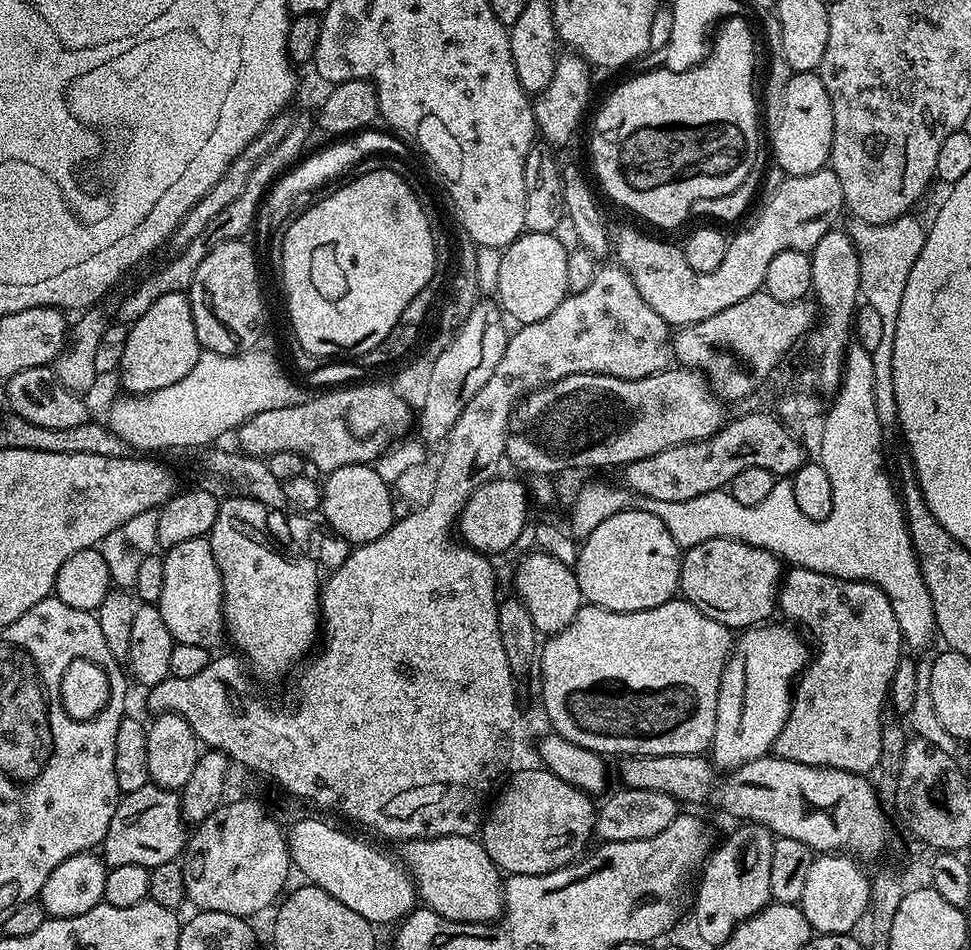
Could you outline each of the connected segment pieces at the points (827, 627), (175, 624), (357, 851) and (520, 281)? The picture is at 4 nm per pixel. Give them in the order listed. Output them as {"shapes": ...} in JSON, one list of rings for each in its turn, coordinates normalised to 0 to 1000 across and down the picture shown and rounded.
{"shapes":[[[[813,597],[806,603],[803,612],[803,626],[801,628],[801,644],[808,654],[817,658],[829,657],[836,664],[836,669],[840,673],[838,678],[838,689],[833,694],[831,703],[823,713],[818,724],[816,735],[816,746],[809,756],[809,764],[805,764],[805,773],[795,782],[795,792],[800,796],[813,800],[814,802],[824,802],[826,806],[842,806],[843,808],[858,808],[883,815],[897,814],[897,808],[906,800],[906,791],[910,787],[910,743],[916,740],[916,724],[921,714],[922,703],[929,692],[929,666],[925,659],[925,651],[921,651],[921,638],[917,638],[917,629],[908,625],[908,621],[903,615],[897,615],[891,611],[872,611],[871,608],[859,608],[855,604],[842,604],[842,600],[830,600],[829,598]]],[[[209,564],[196,566],[196,571],[183,571],[183,575],[172,578],[168,587],[167,629],[163,639],[167,655],[171,655],[171,663],[175,663],[182,678],[221,684],[227,673],[232,673],[233,662],[229,608],[217,572]]],[[[321,859],[296,868],[295,879],[300,913],[304,917],[306,914],[316,929],[336,937],[336,941],[348,945],[352,954],[360,954],[365,962],[373,962],[384,975],[407,974],[429,955],[428,934],[407,900],[399,901],[393,894]]],[[[540,244],[531,254],[518,262],[513,287],[511,312],[516,325],[531,336],[532,342],[554,339],[562,335],[586,311],[583,297],[585,264],[571,246]]]]}

